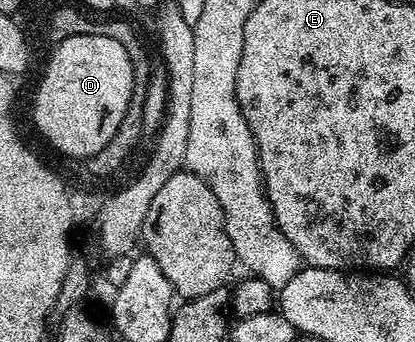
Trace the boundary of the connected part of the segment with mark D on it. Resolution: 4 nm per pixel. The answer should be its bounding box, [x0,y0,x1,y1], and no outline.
[32,35,134,157]

